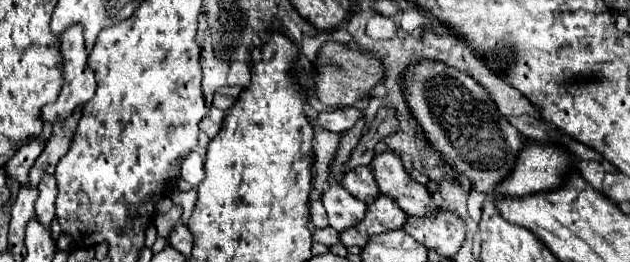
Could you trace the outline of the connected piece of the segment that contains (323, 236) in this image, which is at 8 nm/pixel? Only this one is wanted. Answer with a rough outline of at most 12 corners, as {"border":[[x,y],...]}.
{"border":[[333,227],[313,229],[313,241],[337,245],[337,231]]}

